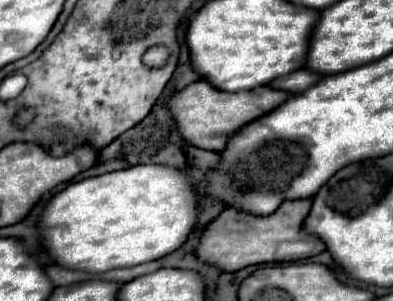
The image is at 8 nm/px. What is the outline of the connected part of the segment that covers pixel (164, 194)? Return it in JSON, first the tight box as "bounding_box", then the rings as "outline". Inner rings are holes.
{"bounding_box":[39,164,197,274],"outline":[[[137,164],[135,168],[125,168],[69,184],[49,200],[39,222],[39,232],[47,252],[59,266],[99,274],[111,268],[127,268],[151,262],[183,246],[197,226],[197,206],[197,194],[191,186],[191,178],[185,172],[167,168],[165,164]]]}

